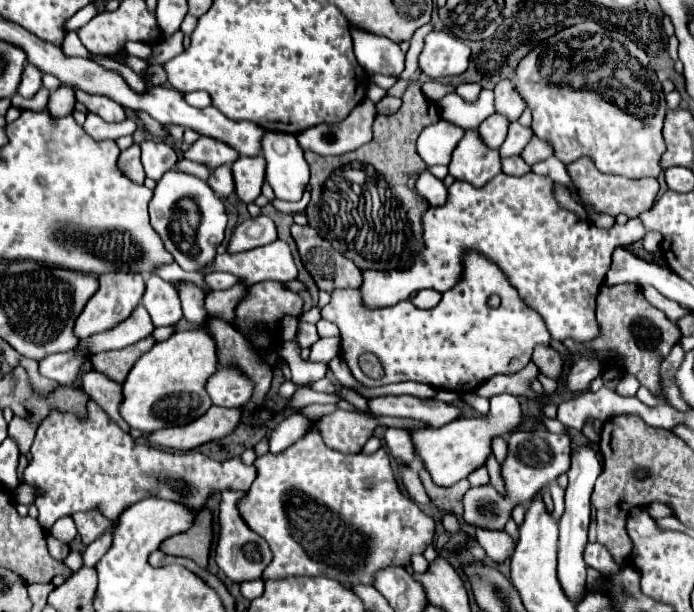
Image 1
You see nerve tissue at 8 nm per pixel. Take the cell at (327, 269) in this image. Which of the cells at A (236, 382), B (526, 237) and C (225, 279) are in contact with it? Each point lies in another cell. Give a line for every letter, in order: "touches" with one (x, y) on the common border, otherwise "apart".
A: apart
B: touches (362, 279)
C: apart

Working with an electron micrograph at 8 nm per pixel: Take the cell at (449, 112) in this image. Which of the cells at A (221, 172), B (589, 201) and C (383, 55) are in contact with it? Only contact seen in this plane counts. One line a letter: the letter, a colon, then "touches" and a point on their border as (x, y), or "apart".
A: apart
B: apart
C: apart

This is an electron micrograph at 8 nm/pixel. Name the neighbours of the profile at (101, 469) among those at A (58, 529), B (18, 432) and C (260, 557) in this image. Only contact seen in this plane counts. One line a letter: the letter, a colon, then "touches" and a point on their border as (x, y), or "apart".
A: touches (57, 520)
B: touches (33, 439)
C: touches (234, 488)

